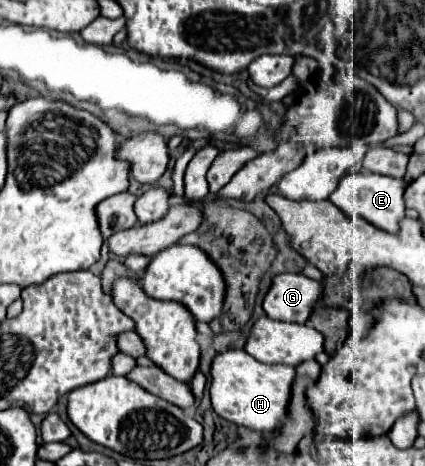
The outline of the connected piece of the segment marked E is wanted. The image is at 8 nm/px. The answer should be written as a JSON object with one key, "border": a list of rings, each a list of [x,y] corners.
{"border":[[[358,171],[358,173],[344,175],[328,199],[336,207],[346,211],[348,215],[358,215],[358,217],[366,219],[368,223],[372,223],[378,229],[384,229],[388,233],[398,233],[400,221],[406,217],[406,213],[404,213],[406,207],[404,207],[404,197],[402,197],[404,189],[406,189],[406,181],[386,177],[386,175],[368,173],[368,171]]]}

